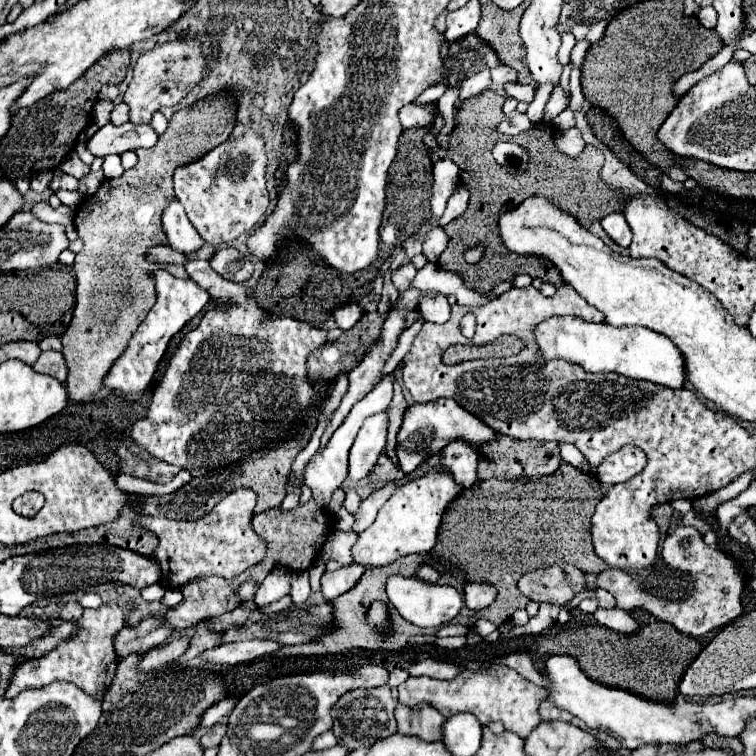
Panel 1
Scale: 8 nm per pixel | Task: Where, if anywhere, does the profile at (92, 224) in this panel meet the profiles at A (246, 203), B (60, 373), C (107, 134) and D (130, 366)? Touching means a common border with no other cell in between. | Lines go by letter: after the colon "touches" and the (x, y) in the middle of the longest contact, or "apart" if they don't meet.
A: touches (191, 162)
B: touches (66, 364)
C: touches (150, 146)
D: touches (142, 320)

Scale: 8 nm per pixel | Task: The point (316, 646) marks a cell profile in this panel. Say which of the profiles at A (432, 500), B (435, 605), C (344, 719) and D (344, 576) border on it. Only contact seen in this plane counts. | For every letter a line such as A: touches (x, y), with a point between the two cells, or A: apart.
A: touches (391, 562)
B: touches (389, 599)
C: apart
D: touches (351, 587)

